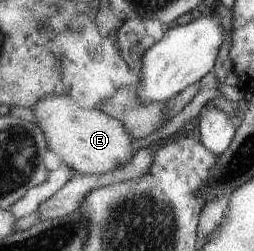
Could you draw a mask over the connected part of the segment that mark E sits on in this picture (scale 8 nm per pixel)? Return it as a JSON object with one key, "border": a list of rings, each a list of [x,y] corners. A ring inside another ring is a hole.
{"border":[[[65,94],[45,96],[29,109],[34,114],[35,125],[42,131],[48,150],[56,154],[76,174],[105,173],[124,164],[134,154],[130,150],[132,137],[119,120],[96,108],[80,108]]]}

